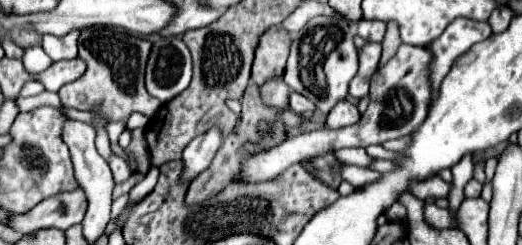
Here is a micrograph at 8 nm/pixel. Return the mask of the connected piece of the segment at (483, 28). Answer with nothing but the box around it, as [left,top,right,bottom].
[429,18,491,98]

